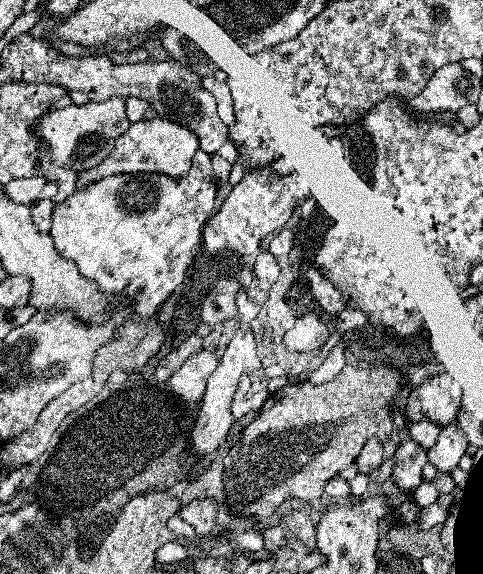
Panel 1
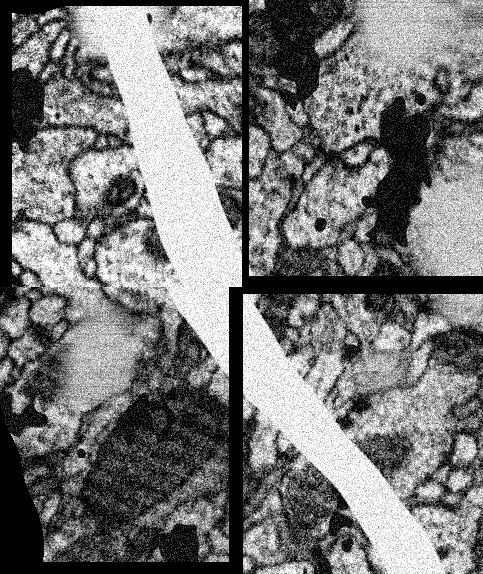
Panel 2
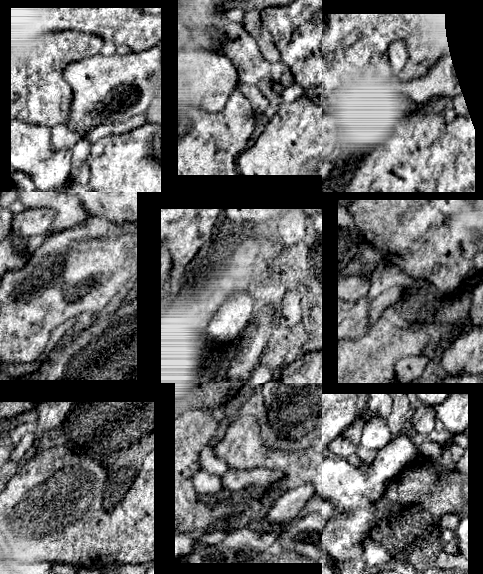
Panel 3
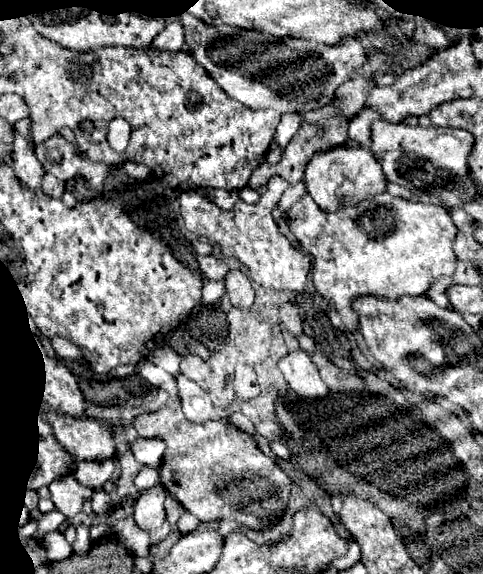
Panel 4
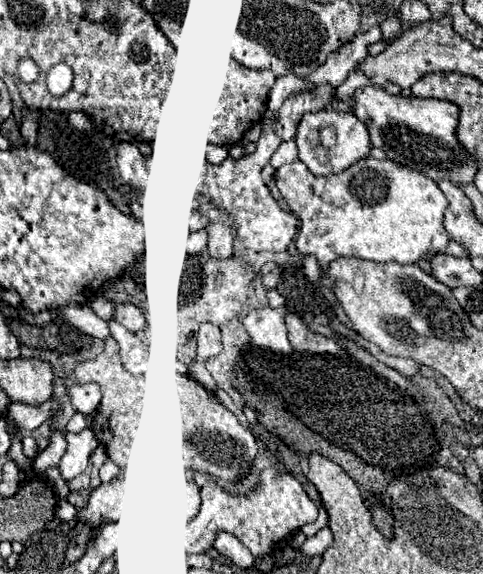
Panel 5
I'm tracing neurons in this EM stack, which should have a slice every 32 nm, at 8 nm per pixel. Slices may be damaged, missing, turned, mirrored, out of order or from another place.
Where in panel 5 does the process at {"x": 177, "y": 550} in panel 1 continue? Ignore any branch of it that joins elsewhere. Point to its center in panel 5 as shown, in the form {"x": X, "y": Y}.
{"x": 312, "y": 548}

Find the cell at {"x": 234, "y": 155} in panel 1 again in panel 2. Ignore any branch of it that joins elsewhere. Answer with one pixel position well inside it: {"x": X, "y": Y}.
{"x": 302, "y": 149}

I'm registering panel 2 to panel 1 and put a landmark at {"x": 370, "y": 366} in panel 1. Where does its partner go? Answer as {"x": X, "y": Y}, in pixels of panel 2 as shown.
{"x": 453, "y": 369}

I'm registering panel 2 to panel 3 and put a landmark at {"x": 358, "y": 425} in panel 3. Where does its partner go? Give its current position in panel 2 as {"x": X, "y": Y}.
{"x": 445, "y": 467}

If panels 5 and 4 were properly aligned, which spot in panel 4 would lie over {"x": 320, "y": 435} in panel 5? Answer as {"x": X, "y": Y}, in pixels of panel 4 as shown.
{"x": 351, "y": 472}

